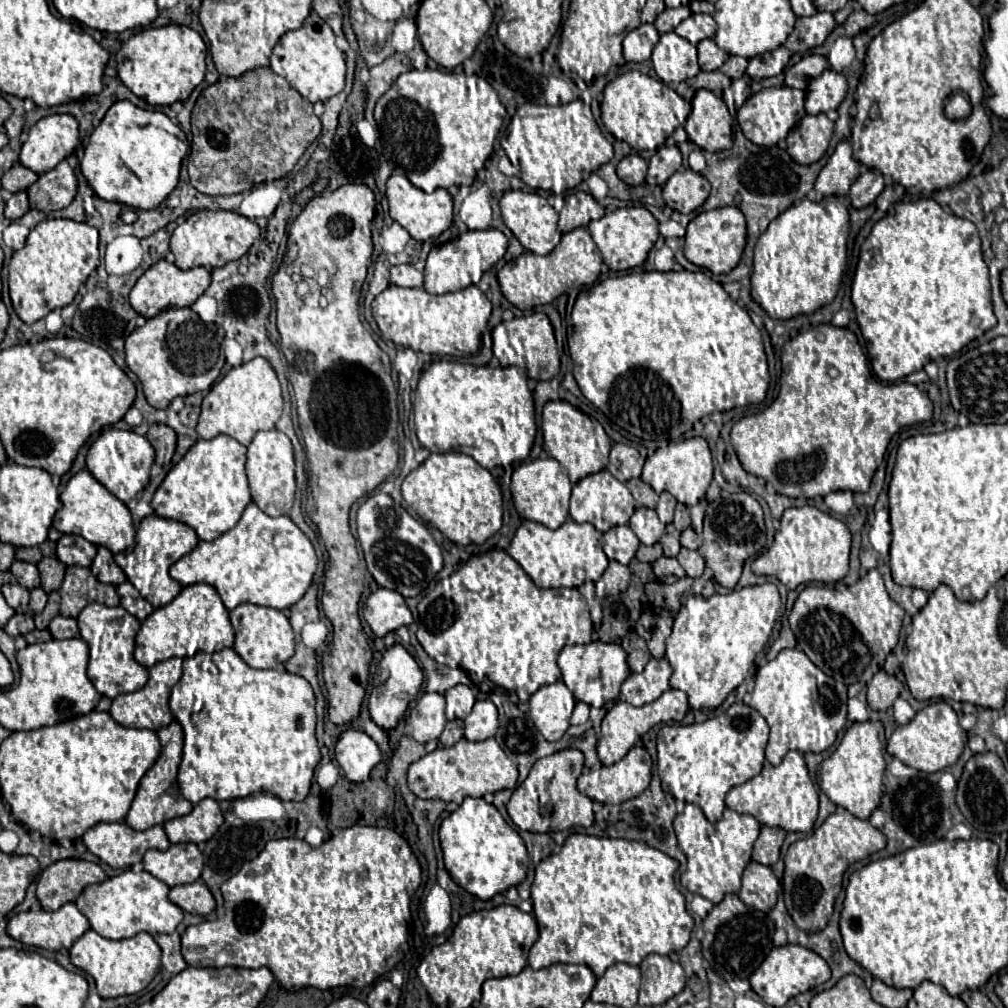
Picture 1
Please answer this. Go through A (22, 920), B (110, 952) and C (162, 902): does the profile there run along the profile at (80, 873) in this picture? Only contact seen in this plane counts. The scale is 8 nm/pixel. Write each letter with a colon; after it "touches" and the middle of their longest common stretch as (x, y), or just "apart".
A: touches (57, 908)
B: apart
C: touches (87, 886)

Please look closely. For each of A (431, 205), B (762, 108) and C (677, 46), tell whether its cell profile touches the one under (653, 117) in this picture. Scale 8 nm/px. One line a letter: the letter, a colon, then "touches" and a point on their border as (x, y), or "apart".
A: apart
B: apart
C: touches (665, 83)

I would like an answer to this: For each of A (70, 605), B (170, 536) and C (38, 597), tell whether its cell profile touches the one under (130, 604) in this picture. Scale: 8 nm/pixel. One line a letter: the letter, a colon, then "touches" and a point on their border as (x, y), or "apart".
A: touches (118, 595)
B: touches (140, 593)
C: apart

